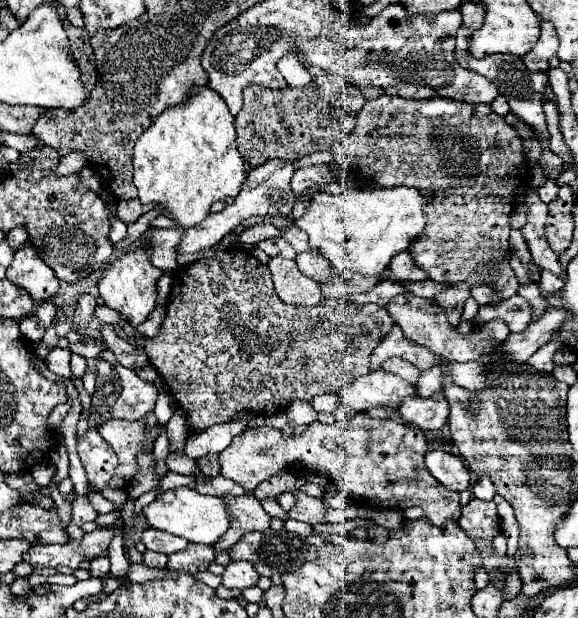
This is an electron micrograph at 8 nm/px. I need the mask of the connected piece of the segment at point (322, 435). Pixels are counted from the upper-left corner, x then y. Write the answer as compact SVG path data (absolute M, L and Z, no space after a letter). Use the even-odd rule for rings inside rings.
M359 412L345 424L313 422L299 436L285 436L281 430L269 426L251 428L249 434L235 436L233 446L219 452L219 466L221 476L235 480L249 492L253 492L263 480L287 470L287 466L305 466L305 472L331 478L353 502L373 502L375 508L395 510L419 506L431 524L443 526L447 520L457 522L461 516L459 492L447 490L431 476L425 466L425 454L429 450L431 448L423 430L415 428L415 424L373 420L365 412ZM311 432L315 432L315 436L311 436Z

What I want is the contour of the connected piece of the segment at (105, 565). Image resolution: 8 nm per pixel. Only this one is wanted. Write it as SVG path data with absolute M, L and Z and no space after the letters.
M97 557L91 561L90 572L93 577L103 577L109 573L110 560L106 557Z

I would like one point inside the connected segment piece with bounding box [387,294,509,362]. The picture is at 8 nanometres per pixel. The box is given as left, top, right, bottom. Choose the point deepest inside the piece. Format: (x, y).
(423, 320)

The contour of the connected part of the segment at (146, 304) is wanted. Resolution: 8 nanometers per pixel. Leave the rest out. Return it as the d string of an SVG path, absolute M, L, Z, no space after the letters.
M133 244L117 252L117 258L103 268L103 278L99 280L99 294L105 306L121 312L133 326L139 326L155 308L155 284L163 272L153 268L151 252L153 248L149 244Z

